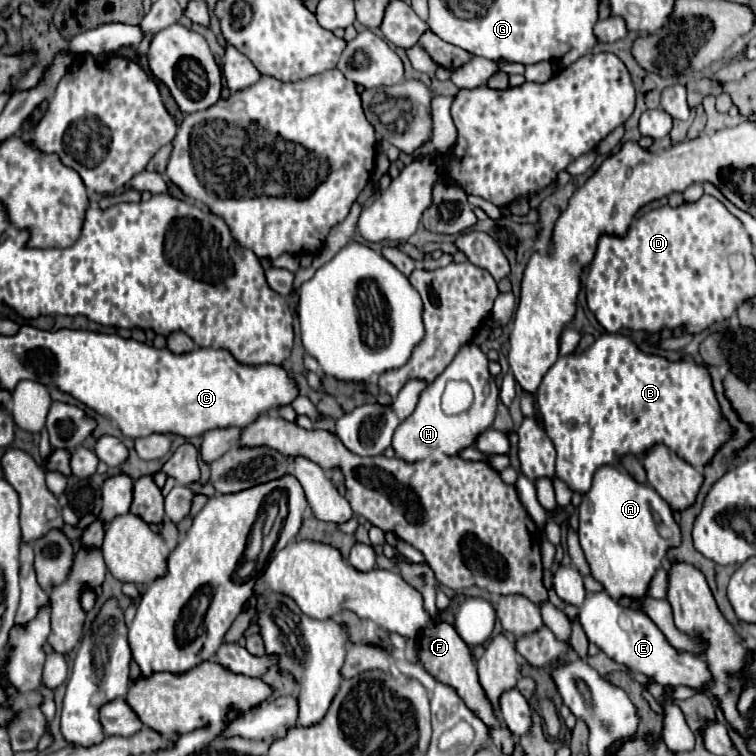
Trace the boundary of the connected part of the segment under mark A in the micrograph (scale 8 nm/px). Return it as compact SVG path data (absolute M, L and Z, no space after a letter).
M603 465L593 475L593 485L587 493L583 493L581 505L579 505L579 543L585 551L585 557L591 565L593 579L605 585L605 591L619 599L623 595L641 599L647 595L649 581L661 561L665 559L665 553L671 545L681 543L679 525L675 523L671 515L669 503L651 487L645 483L637 483L629 473L619 471L613 465Z

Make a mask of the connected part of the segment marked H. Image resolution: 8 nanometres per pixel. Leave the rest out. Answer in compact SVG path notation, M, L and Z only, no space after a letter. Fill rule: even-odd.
M465 343L451 365L421 393L417 409L397 427L397 433L393 435L393 449L397 457L413 463L413 461L439 461L445 455L457 455L461 449L473 445L475 437L483 433L487 427L493 425L495 409L499 401L499 387L493 379L493 375L487 369L487 357L475 343ZM447 381L467 381L473 389L473 403L469 411L459 415L445 415L441 409L441 395L445 391Z

